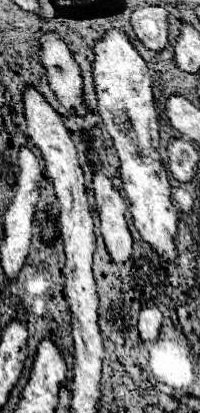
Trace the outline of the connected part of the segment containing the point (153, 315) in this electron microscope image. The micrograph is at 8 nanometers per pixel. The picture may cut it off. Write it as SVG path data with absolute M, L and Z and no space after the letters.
M146 306L138 316L138 332L142 340L156 340L162 328L162 312L156 306Z

